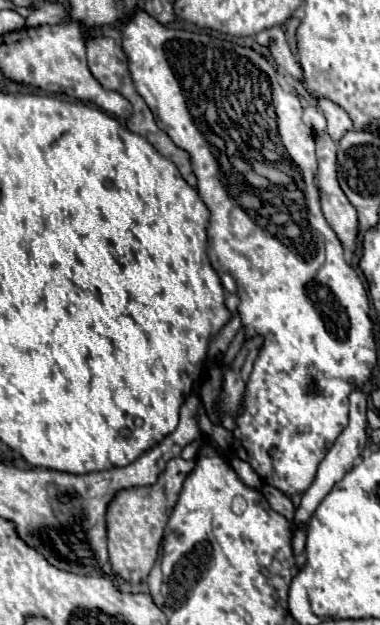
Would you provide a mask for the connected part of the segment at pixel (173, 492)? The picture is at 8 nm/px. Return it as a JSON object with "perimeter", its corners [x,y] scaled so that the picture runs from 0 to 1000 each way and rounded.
{"perimeter":[[[453,733],[437,742],[437,752],[421,758],[405,778],[342,781],[305,790],[295,806],[284,810],[284,886],[295,915],[342,934],[368,934],[389,925],[416,880],[432,861],[432,845],[479,784],[479,771],[489,758],[511,749],[511,736],[489,739],[479,733]]]}

